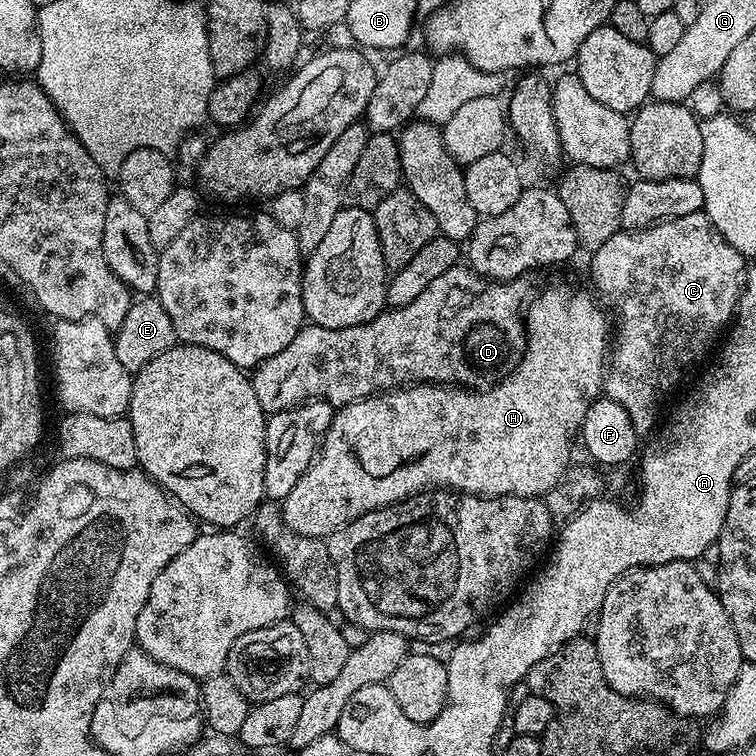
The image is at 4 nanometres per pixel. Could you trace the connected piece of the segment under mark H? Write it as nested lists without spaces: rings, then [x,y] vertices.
[[[552,284],[549,288],[542,289],[533,300],[531,297],[526,308],[524,357],[520,359],[520,365],[509,376],[504,377],[499,384],[493,384],[479,390],[447,384],[409,384],[390,388],[386,392],[377,392],[374,396],[367,396],[361,400],[350,402],[342,408],[335,409],[332,413],[330,426],[326,430],[326,434],[320,439],[320,447],[316,450],[316,457],[310,462],[306,474],[302,474],[302,478],[298,478],[294,490],[290,490],[290,494],[286,494],[286,498],[279,505],[286,526],[298,534],[327,538],[362,514],[373,512],[379,508],[389,508],[391,504],[402,502],[410,496],[419,496],[420,493],[429,490],[451,490],[465,492],[471,496],[534,496],[544,498],[547,497],[549,492],[559,489],[561,487],[560,479],[567,474],[568,463],[572,460],[572,439],[574,441],[577,439],[592,401],[601,399],[606,357],[610,352],[609,313],[601,307],[597,297],[587,287],[585,288],[575,288],[572,284]]]

